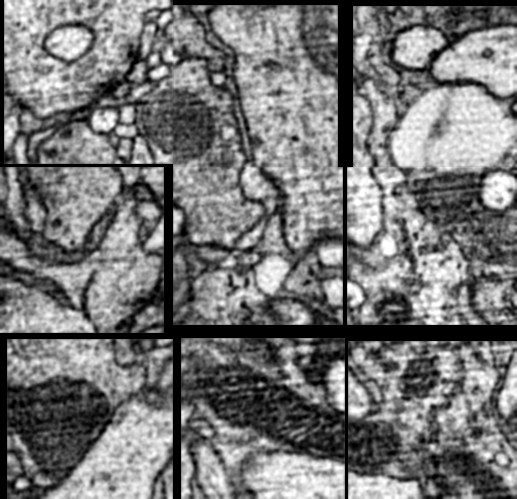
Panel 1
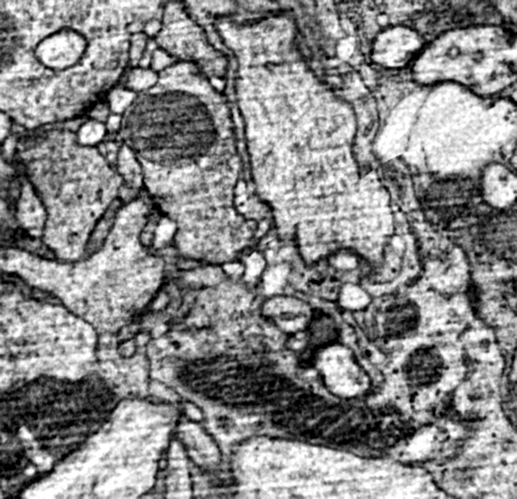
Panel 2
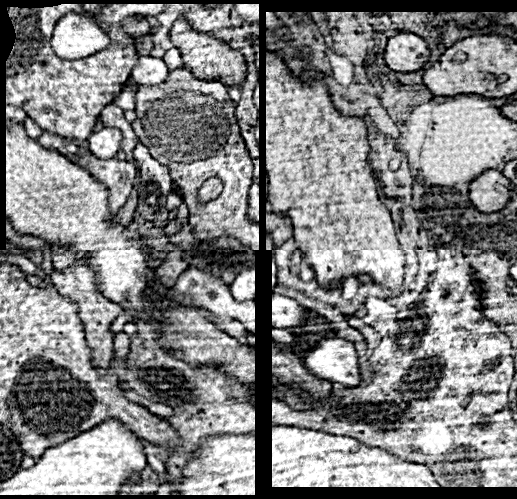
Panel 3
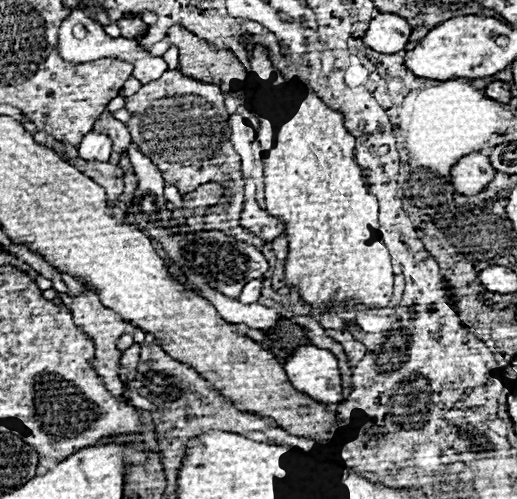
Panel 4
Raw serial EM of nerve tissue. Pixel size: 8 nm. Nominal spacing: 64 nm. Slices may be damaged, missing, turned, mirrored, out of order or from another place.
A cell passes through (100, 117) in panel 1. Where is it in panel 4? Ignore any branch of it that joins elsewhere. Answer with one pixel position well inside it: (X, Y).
(96, 147)

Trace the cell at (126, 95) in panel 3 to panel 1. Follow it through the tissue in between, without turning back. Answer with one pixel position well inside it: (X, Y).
(137, 92)

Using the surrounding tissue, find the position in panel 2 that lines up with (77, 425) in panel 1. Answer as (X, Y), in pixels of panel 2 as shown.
(78, 413)

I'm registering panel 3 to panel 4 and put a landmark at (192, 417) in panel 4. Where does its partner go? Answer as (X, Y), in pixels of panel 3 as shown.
(186, 415)

